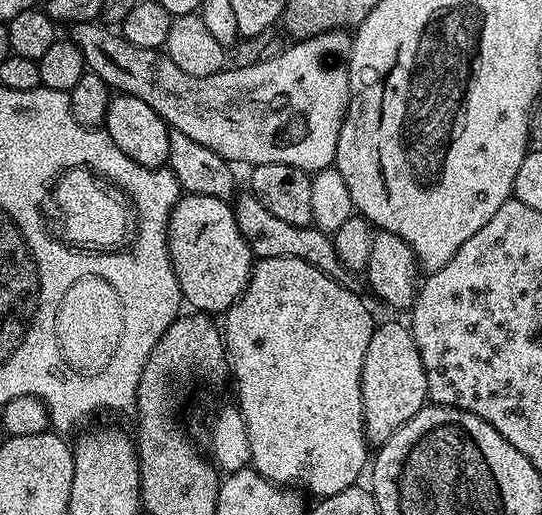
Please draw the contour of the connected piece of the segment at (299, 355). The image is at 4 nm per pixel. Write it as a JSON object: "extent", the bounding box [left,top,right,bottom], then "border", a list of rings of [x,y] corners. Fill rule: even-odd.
{"extent":[224,257,376,498],"border":[[[274,257],[267,260],[259,259],[254,265],[254,272],[250,275],[248,286],[244,294],[224,314],[224,339],[226,354],[229,361],[229,371],[234,372],[234,380],[238,383],[237,407],[240,409],[246,429],[248,430],[248,442],[250,443],[250,464],[255,472],[268,478],[273,484],[279,486],[293,486],[295,489],[307,488],[314,498],[325,498],[332,494],[340,494],[340,490],[355,487],[359,483],[358,475],[362,467],[367,467],[366,448],[366,423],[364,422],[364,410],[362,409],[362,367],[364,366],[364,354],[368,354],[368,342],[372,342],[372,334],[376,327],[376,320],[370,317],[366,304],[357,296],[358,292],[353,288],[326,276],[316,266],[296,257]]]}

